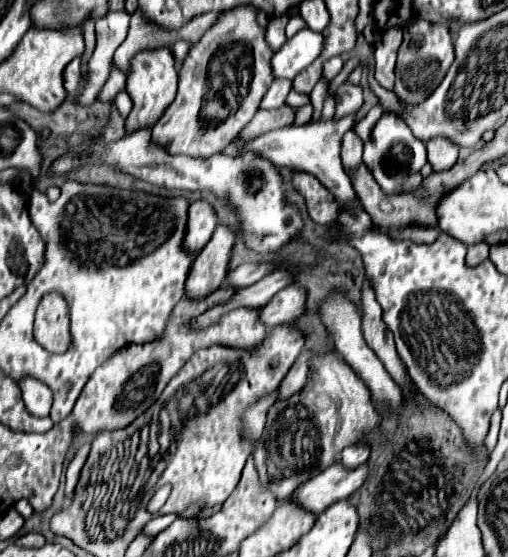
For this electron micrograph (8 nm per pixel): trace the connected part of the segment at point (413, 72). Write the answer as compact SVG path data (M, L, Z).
M413 19L402 28L403 41L399 47L399 59L395 69L395 93L405 103L421 103L439 81L443 81L449 65L453 63L453 37L445 23L427 23L423 19Z

